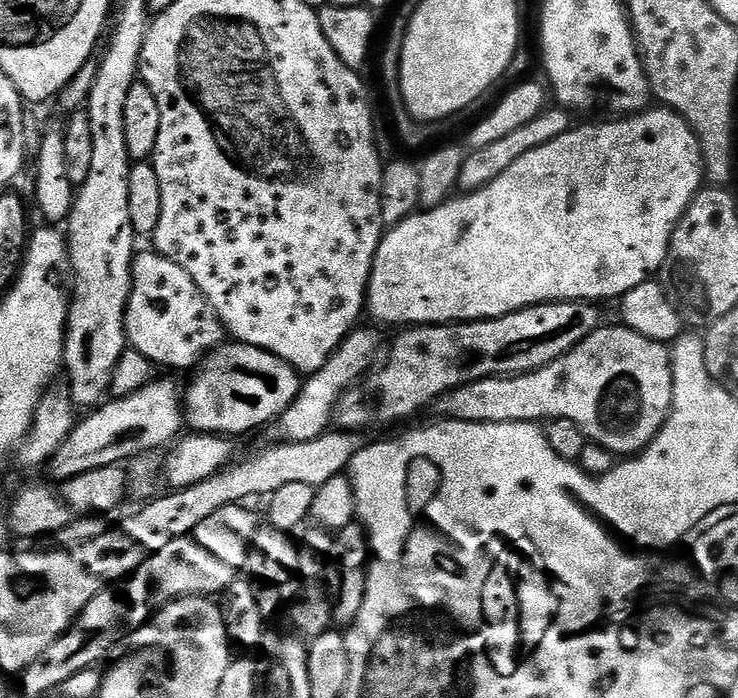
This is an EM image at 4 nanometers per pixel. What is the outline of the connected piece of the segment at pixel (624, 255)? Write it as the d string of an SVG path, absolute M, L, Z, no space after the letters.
M652 106L643 112L628 114L623 118L605 120L608 120L605 124L588 124L585 128L573 126L566 134L554 138L554 142L546 142L546 146L538 146L538 150L522 154L522 158L514 161L485 188L449 198L437 208L424 208L408 216L401 224L391 225L385 231L372 263L366 293L367 315L372 315L380 324L400 324L399 326L493 320L535 304L549 304L555 300L615 301L634 290L634 286L653 279L664 267L664 259L676 223L683 218L684 211L702 187L702 181L705 179L704 155L700 153L700 143L692 128L670 108Z

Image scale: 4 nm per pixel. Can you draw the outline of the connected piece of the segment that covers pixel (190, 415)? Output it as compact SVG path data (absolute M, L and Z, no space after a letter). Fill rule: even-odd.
M224 342L213 348L199 361L195 369L196 377L189 382L183 393L186 424L192 432L211 432L213 436L237 438L243 432L252 432L263 424L277 421L285 409L294 402L302 387L301 373L291 368L286 361L273 352L255 348L239 342Z

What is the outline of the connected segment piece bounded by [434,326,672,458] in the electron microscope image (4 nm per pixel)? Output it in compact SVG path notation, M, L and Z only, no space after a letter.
M601 326L597 328L595 332L589 334L582 342L578 342L574 345L566 354L562 354L557 360L550 362L546 366L542 366L538 370L524 372L521 376L485 376L484 379L478 382L467 384L466 386L458 386L454 390L442 394L436 399L434 408L435 411L440 411L439 415L441 417L449 420L469 420L470 422L482 422L483 424L510 422L511 420L547 422L556 420L557 418L566 418L577 424L591 443L602 446L606 450L610 450L617 458L631 458L635 456L636 453L641 452L642 449L660 433L668 417L668 411L672 409L672 354L665 345L659 344L657 340L646 338L642 334L638 334L629 328L623 326L617 326L617 328Z

